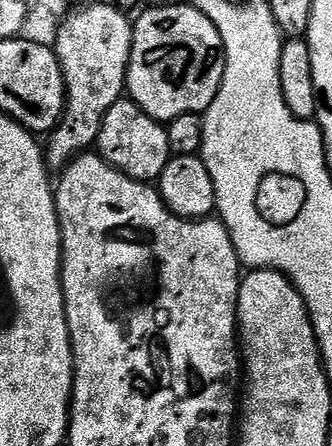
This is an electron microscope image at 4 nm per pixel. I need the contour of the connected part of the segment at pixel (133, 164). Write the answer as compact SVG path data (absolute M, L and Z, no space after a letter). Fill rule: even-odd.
M122 99L106 111L106 119L102 119L100 134L95 143L99 156L103 157L119 173L125 173L134 181L155 182L172 157L168 130L161 122L141 111L140 106L131 99Z

